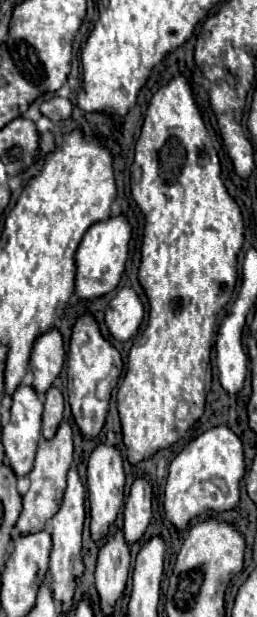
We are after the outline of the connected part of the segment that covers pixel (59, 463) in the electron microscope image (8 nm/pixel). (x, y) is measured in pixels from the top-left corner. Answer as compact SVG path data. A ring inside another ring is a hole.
M62 421L58 433L54 435L54 439L46 441L42 439L38 443L38 453L36 453L36 461L34 461L34 467L30 471L30 489L28 493L24 495L24 509L18 517L18 523L16 523L16 531L20 535L30 535L30 533L36 533L36 531L42 531L46 529L46 521L50 521L56 511L60 509L60 503L62 503L62 497L64 497L64 491L66 491L66 473L70 469L70 463L72 463L72 429L66 421Z

